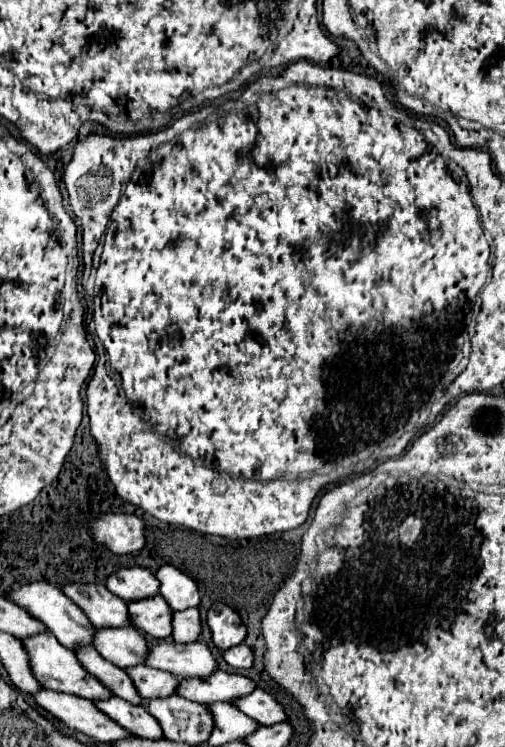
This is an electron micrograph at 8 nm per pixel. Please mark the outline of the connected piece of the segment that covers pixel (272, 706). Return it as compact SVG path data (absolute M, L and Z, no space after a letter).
M255 688L249 696L241 696L237 700L231 700L233 706L237 706L241 712L245 712L249 718L257 720L261 726L273 726L279 722L285 722L283 706L265 690Z

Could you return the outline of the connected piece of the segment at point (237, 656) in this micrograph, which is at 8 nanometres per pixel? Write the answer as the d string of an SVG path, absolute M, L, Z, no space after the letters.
M237 644L223 652L223 660L231 668L251 668L253 666L253 652L245 644Z

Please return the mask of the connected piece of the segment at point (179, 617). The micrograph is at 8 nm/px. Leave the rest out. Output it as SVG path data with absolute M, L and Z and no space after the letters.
M187 608L183 612L173 612L173 640L187 644L195 642L201 636L201 624L199 624L199 610L197 608Z

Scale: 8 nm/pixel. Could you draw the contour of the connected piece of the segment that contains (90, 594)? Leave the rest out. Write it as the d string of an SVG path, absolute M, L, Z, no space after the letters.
M69 582L61 584L59 590L65 592L65 596L75 604L79 604L95 628L117 628L131 624L127 604L119 596L111 594L103 584Z

